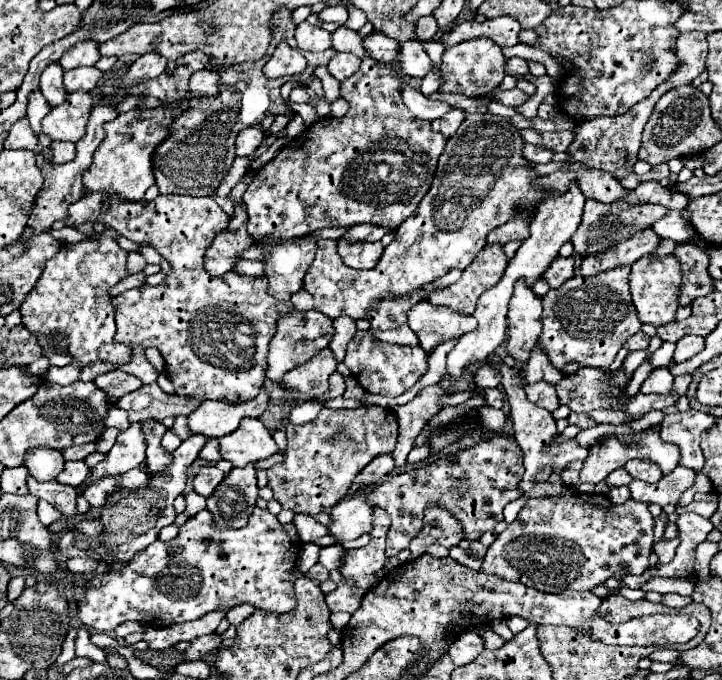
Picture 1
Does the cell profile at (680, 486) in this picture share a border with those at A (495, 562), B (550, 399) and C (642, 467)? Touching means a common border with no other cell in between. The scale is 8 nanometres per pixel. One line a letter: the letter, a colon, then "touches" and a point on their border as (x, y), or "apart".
A: touches (639, 500)
B: apart
C: touches (648, 482)

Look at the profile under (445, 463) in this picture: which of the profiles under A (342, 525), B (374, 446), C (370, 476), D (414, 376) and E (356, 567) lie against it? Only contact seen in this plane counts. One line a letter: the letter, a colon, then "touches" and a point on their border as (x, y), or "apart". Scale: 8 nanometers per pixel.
A: touches (370, 499)
B: apart
C: touches (381, 479)
D: apart
E: touches (387, 529)

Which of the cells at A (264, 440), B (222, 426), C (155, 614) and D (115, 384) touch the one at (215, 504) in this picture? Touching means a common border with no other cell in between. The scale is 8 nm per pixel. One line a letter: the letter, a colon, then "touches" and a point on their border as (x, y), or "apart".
A: touches (244, 466)
B: apart
C: touches (229, 527)
D: apart

